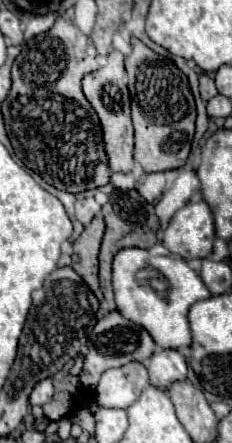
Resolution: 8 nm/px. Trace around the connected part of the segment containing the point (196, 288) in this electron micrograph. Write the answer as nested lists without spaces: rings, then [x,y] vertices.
[[[120,249],[112,263],[112,287],[120,315],[136,325],[142,325],[164,349],[178,349],[192,343],[188,325],[188,309],[210,293],[200,275],[188,267],[182,257],[154,257],[146,249]]]

